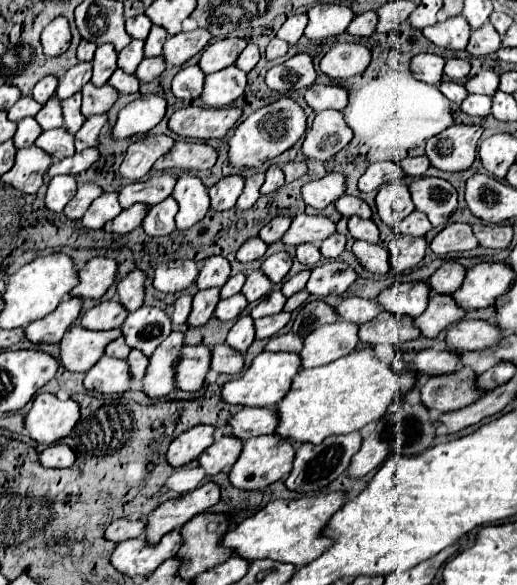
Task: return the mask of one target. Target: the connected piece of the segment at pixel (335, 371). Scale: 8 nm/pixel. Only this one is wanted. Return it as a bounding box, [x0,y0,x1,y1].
[275,348,411,444]

